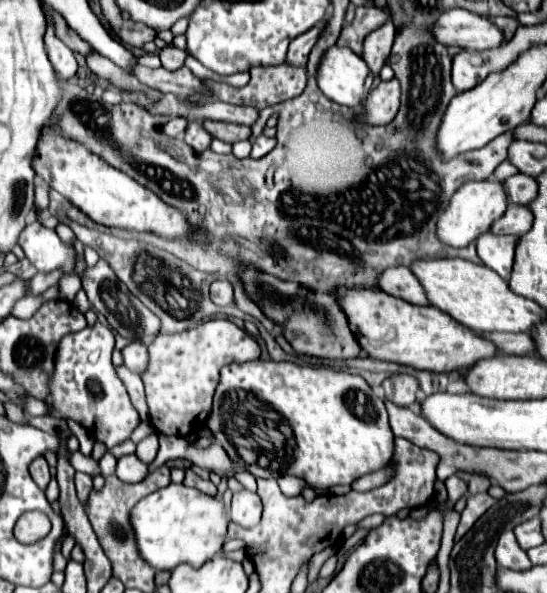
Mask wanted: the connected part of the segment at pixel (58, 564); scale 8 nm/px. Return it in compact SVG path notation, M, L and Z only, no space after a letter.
M64 525L63 535L61 539L57 542L55 551L54 551L53 571L64 571L68 563L67 559L65 559L61 553L62 542L63 542L63 539L66 537L66 535L67 535L67 530Z

